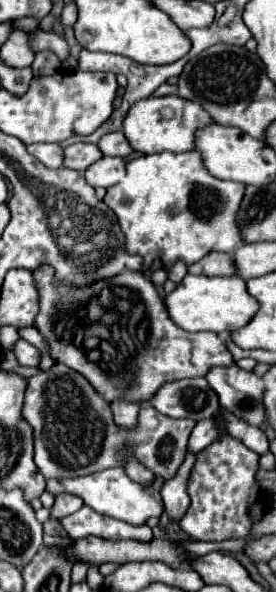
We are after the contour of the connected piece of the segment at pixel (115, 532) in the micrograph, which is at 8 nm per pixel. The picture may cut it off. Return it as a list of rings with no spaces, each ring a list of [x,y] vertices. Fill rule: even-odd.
[[[82,506],[78,512],[66,516],[60,520],[62,528],[68,532],[72,538],[88,538],[96,536],[102,540],[138,540],[138,542],[150,542],[154,538],[152,528],[142,524],[142,526],[132,526],[128,522],[104,516],[94,512],[88,506]]]

